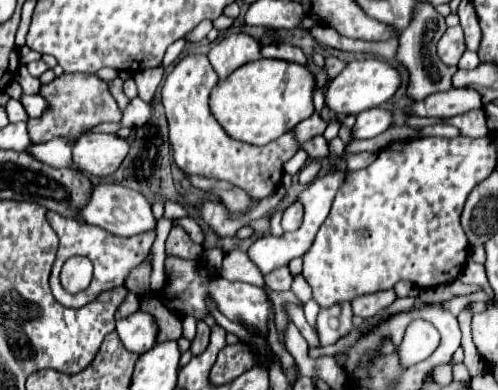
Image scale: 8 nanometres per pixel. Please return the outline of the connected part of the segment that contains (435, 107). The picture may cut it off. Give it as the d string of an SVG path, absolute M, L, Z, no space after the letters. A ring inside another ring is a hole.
M450 89L444 93L434 93L420 103L414 103L410 107L410 115L454 117L480 107L482 107L482 97L478 97L474 89Z

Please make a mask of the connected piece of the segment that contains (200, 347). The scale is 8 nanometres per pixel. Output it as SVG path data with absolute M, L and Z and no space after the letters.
M200 321L198 323L198 333L196 333L196 339L192 341L192 353L194 355L198 355L198 353L202 353L206 347L208 347L208 341L210 341L210 327L204 323L204 321Z

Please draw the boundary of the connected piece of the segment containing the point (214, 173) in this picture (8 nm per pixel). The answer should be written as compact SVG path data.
M186 55L168 73L162 85L162 105L168 117L174 161L186 175L222 179L242 187L254 201L264 199L276 189L282 175L282 163L298 151L294 135L288 131L262 147L230 139L230 135L210 113L208 101L214 85L218 85L218 75L214 73L206 55Z

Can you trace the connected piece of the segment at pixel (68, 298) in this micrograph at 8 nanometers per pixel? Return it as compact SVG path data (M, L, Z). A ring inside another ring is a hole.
M48 211L48 221L50 221L50 225L54 227L54 231L60 237L58 255L56 255L56 261L54 261L54 267L52 267L52 275L50 275L50 287L52 287L54 297L64 307L74 307L74 309L94 301L102 291L114 289L118 285L124 285L124 281L128 279L130 271L134 267L138 267L146 259L146 255L148 255L148 251L150 251L150 247L152 247L152 243L156 239L156 229L152 229L150 233L134 235L134 237L112 237L112 233L106 233L104 229L98 229L96 225L80 223L74 217L62 217L60 213L54 213L54 211ZM72 255L86 255L94 263L94 279L92 279L90 287L80 291L80 293L76 293L76 295L66 293L62 289L62 285L60 285L60 269L62 269L64 261L68 257L72 257Z

